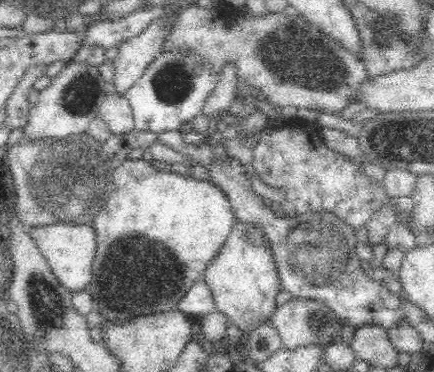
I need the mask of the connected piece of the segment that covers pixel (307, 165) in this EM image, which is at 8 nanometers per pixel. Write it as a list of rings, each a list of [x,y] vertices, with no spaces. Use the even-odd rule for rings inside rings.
[[[297,116],[288,120],[274,120],[262,130],[237,137],[239,142],[252,138],[256,140],[251,162],[255,175],[268,188],[284,190],[286,196],[278,209],[281,216],[294,218],[308,213],[330,213],[354,232],[362,230],[374,213],[384,209],[392,213],[393,224],[401,218],[398,217],[396,199],[386,193],[380,182],[372,180],[366,171],[356,165],[358,160],[328,148],[320,129],[312,128],[310,120]],[[273,126],[276,127],[270,129]]]

